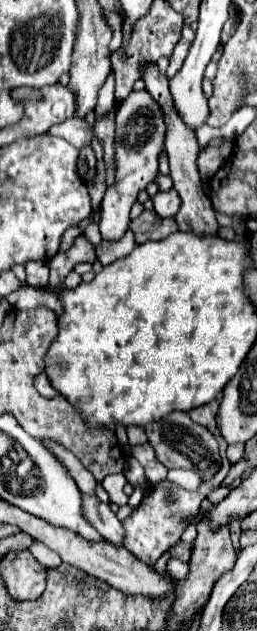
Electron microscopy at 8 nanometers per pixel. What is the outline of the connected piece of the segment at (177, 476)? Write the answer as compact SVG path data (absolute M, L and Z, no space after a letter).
M169 469L167 480L182 488L192 491L198 490L201 483L199 475L196 471L183 469Z

